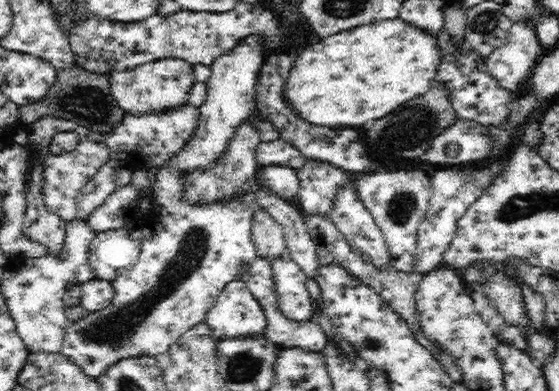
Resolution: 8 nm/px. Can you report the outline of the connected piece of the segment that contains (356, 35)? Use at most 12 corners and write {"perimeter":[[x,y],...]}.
{"perimeter":[[402,19],[293,53],[282,99],[357,128],[433,86],[437,38]]}

